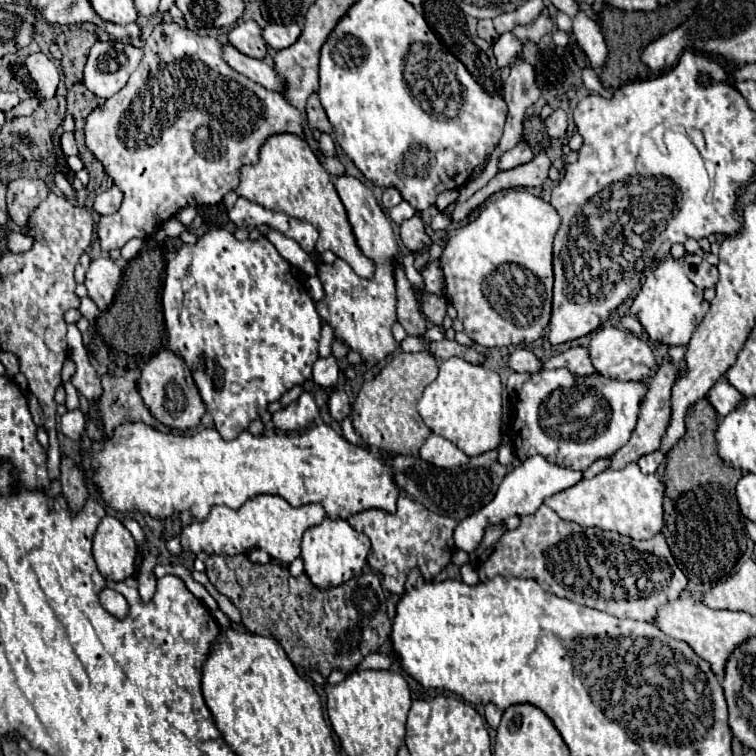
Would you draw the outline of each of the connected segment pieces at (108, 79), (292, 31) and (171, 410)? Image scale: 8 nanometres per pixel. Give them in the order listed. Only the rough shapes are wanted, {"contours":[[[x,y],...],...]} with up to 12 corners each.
{"contours":[[[96,41],[84,85],[102,99],[118,93],[142,51]],[[270,23],[262,35],[268,47],[280,51],[296,43],[300,27]],[[172,351],[146,363],[138,391],[170,429],[192,429],[206,405]]]}

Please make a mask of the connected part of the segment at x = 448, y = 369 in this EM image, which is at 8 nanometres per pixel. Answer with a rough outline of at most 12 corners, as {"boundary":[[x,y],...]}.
{"boundary":[[438,363],[418,411],[468,457],[502,441],[500,375]]}

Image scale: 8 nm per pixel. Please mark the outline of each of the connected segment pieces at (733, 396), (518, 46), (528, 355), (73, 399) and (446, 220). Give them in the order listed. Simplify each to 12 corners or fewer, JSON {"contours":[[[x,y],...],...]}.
{"contours":[[[724,377],[706,397],[720,417],[744,399]],[[504,33],[494,43],[494,55],[500,69],[510,67],[522,43]],[[518,347],[508,355],[508,367],[518,373],[538,373],[542,361]],[[70,381],[64,383],[66,408],[79,408],[79,394]],[[438,211],[430,227],[446,231],[452,219],[444,211]]]}

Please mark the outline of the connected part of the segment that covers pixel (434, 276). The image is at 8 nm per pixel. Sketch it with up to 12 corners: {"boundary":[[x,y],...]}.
{"boundary":[[438,261],[424,265],[424,291],[442,297],[444,279]]}

